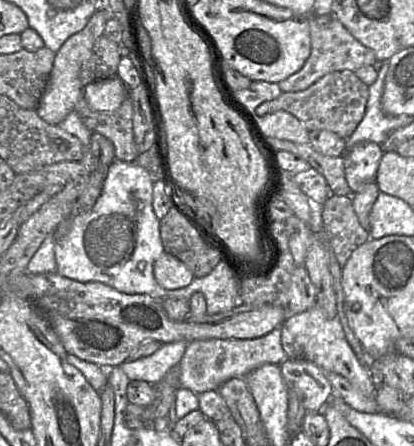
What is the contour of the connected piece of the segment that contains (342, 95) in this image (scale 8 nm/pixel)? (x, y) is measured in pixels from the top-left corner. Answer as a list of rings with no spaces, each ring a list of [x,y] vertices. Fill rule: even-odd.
[[[346,69],[326,74],[303,91],[282,92],[277,99],[261,104],[256,113],[263,116],[283,110],[296,117],[308,131],[327,130],[346,139],[364,118],[368,97],[368,86]]]

